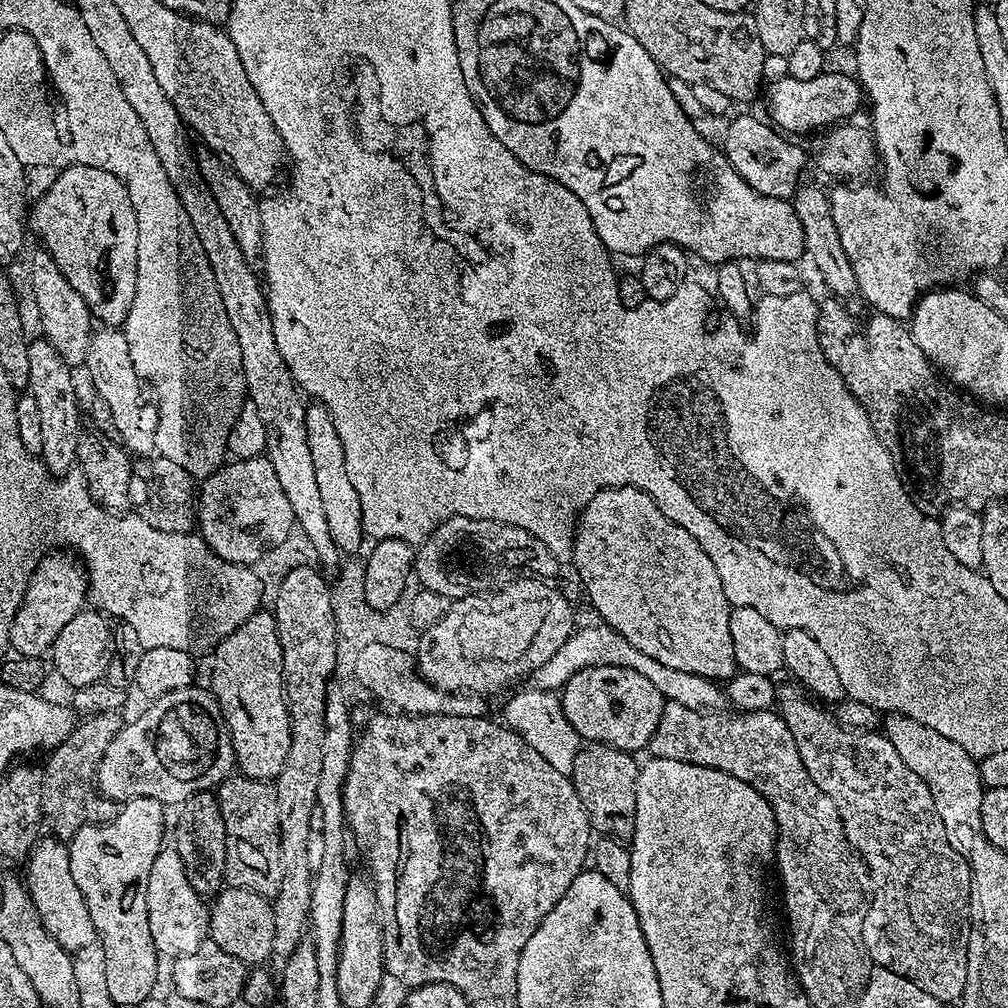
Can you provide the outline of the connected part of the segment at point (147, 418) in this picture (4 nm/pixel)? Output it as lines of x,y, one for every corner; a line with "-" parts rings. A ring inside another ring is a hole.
104,326
93,331
88,337
82,368
88,371
94,396
106,402
106,408
113,419
115,439
133,457
151,457
156,452
158,418
155,407
144,408
144,400
140,397
142,381
130,362
123,331
116,326

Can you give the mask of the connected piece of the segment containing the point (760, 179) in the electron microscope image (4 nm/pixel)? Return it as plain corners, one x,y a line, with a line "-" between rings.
735,116
724,130
722,151
724,157
758,194
788,200
798,187
796,175
804,168
804,152
791,144
771,123
759,120
756,116

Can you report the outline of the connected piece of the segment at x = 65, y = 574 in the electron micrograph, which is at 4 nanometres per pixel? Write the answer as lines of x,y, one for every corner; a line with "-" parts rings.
63,551
59,556
44,561
39,571
35,571
24,607
19,607
12,616
8,631
8,647
17,657
43,657
51,649
54,638
58,638
58,630
62,630
62,626
66,626
66,622
70,622
70,618
74,618
74,614
85,607
87,577
77,561
71,558
67,551

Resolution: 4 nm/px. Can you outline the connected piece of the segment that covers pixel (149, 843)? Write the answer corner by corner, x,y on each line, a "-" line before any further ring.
141,796
123,801
119,808
120,813
116,817
113,815
101,823
87,824
77,830
67,841
68,857
70,874
74,874
78,890
82,890
82,898
90,910
90,918
96,927
99,947
104,949
106,986
110,990
110,998
114,998
117,1006
124,1004
138,1006
153,995
155,988
152,987
156,984
156,971
162,963
154,946
154,938
150,938
150,920
146,910
144,884
148,880
150,866
154,866
154,858
166,840
166,824
164,828
166,808
154,798

